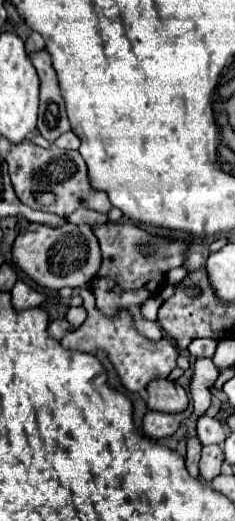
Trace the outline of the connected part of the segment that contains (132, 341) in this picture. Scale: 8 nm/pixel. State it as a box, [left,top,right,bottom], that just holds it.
[61,288,179,392]

